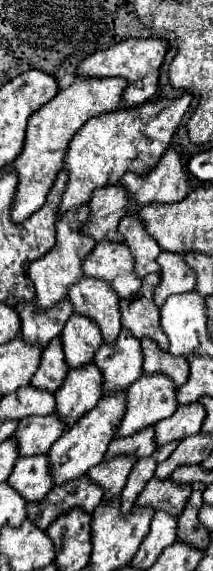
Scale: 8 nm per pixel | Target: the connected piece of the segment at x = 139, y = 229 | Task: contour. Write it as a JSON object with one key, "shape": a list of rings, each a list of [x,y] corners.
{"shape":[[[120,219],[118,233],[124,237],[124,243],[130,247],[130,253],[134,257],[134,273],[138,279],[146,277],[148,273],[158,273],[160,267],[156,263],[156,257],[160,255],[160,245],[144,231],[144,225],[140,219]]]}

